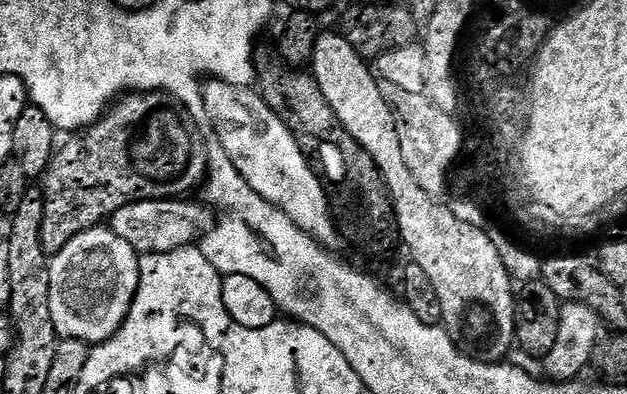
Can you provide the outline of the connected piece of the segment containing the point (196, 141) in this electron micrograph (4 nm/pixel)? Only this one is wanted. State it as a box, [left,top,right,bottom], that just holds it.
[41,92,208,257]

